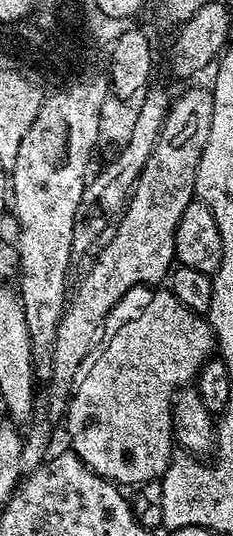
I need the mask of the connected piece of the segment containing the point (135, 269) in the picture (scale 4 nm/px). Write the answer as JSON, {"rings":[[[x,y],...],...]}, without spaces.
{"rings":[[[195,86],[172,101],[171,110],[161,128],[161,136],[153,148],[153,154],[149,160],[145,160],[145,168],[141,168],[141,176],[137,176],[137,184],[131,189],[123,215],[94,255],[95,263],[84,272],[79,287],[76,290],[74,287],[66,299],[49,357],[52,382],[47,386],[47,403],[34,411],[33,421],[25,430],[21,452],[24,471],[30,472],[42,466],[48,457],[51,422],[64,417],[73,383],[81,367],[92,357],[96,349],[95,337],[106,324],[111,309],[134,286],[155,288],[162,283],[159,282],[162,278],[164,281],[170,275],[175,262],[177,224],[181,224],[181,212],[185,212],[185,208],[189,208],[195,198],[197,168],[201,164],[201,152],[205,152],[212,124],[213,96],[210,89],[202,90]]]}

